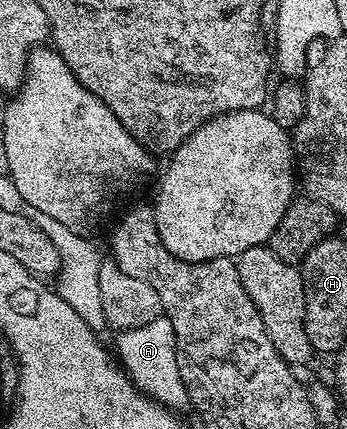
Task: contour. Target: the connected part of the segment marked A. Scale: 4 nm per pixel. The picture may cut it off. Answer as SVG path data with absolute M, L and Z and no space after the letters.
M158 315L155 320L142 328L122 330L113 343L118 361L121 362L133 384L142 393L172 410L188 407L188 394L182 377L179 375L177 351L174 344L174 329L165 315Z

